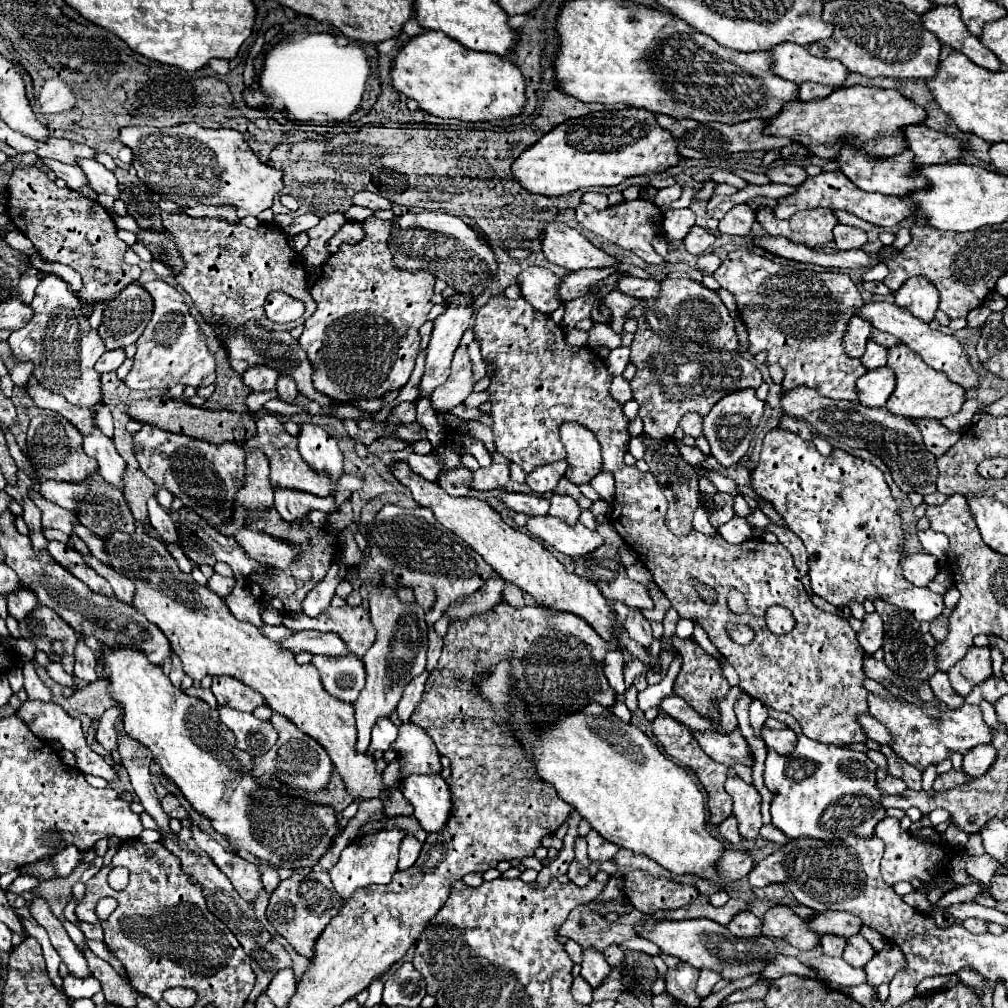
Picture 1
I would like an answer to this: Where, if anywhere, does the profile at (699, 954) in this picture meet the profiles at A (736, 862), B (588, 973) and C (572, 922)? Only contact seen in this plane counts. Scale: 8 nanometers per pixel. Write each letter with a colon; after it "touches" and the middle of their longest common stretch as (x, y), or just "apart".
A: apart
B: apart
C: touches (634, 925)

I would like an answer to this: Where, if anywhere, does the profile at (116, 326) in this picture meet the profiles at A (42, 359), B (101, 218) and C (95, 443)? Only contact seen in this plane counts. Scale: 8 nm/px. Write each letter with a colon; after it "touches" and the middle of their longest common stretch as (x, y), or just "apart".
A: touches (101, 339)
B: touches (122, 290)
C: apart

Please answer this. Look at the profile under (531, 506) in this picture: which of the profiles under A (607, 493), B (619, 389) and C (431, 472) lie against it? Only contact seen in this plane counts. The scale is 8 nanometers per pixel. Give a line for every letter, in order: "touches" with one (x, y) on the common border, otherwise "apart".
A: apart
B: apart
C: apart

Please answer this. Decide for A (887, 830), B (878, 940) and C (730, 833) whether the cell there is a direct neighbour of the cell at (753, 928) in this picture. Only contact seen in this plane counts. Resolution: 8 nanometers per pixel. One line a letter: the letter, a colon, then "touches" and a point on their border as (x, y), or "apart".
A: apart
B: apart
C: apart

